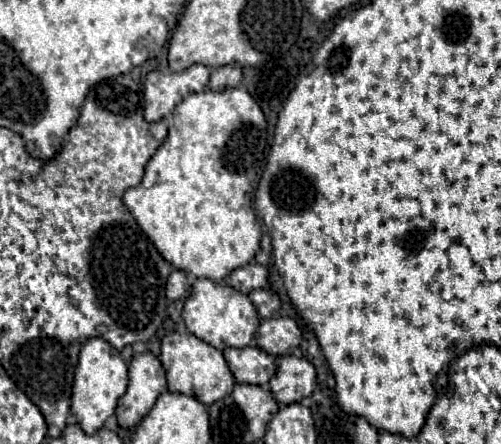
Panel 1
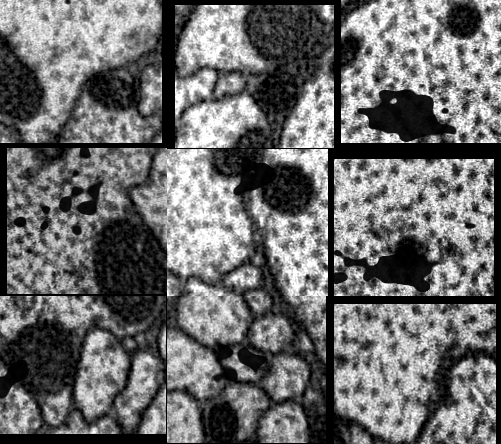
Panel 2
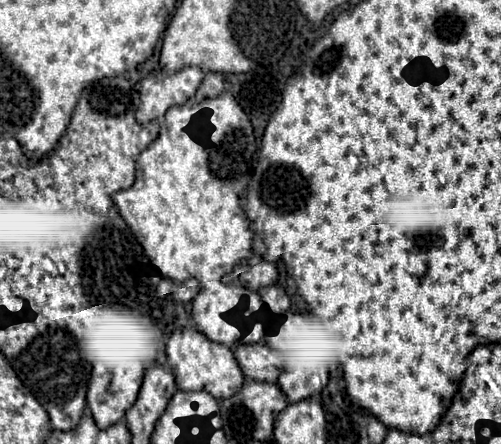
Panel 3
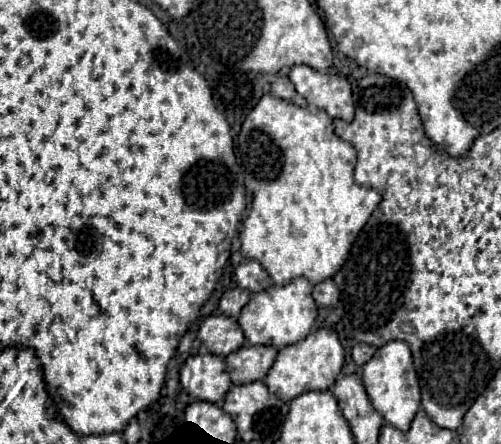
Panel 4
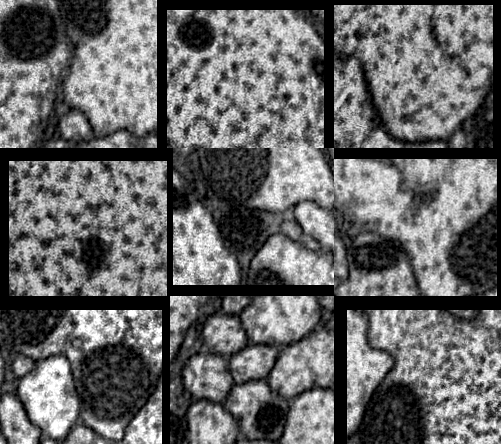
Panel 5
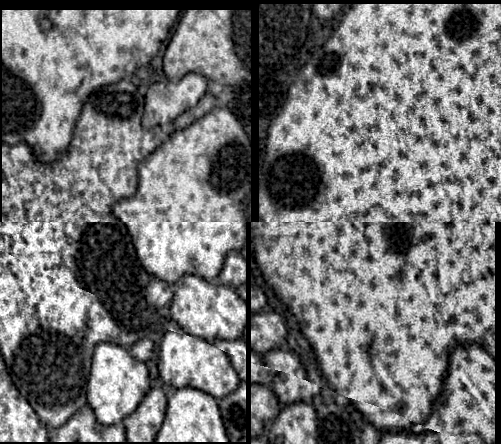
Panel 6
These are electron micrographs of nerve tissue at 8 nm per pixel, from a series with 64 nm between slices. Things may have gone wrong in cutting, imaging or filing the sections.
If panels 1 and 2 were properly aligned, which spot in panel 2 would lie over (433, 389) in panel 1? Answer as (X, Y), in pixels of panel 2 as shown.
(427, 396)

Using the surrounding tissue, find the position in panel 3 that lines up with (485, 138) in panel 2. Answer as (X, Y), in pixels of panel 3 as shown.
(469, 146)

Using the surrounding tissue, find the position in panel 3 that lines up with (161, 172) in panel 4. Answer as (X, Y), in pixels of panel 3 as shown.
(330, 174)

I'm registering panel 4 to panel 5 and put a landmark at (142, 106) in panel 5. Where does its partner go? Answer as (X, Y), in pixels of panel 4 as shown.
(319, 255)

